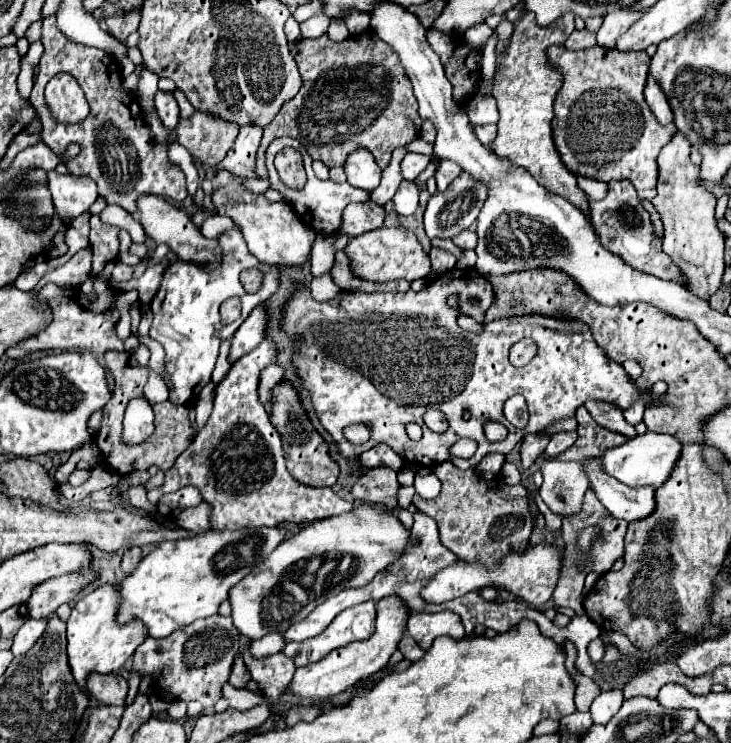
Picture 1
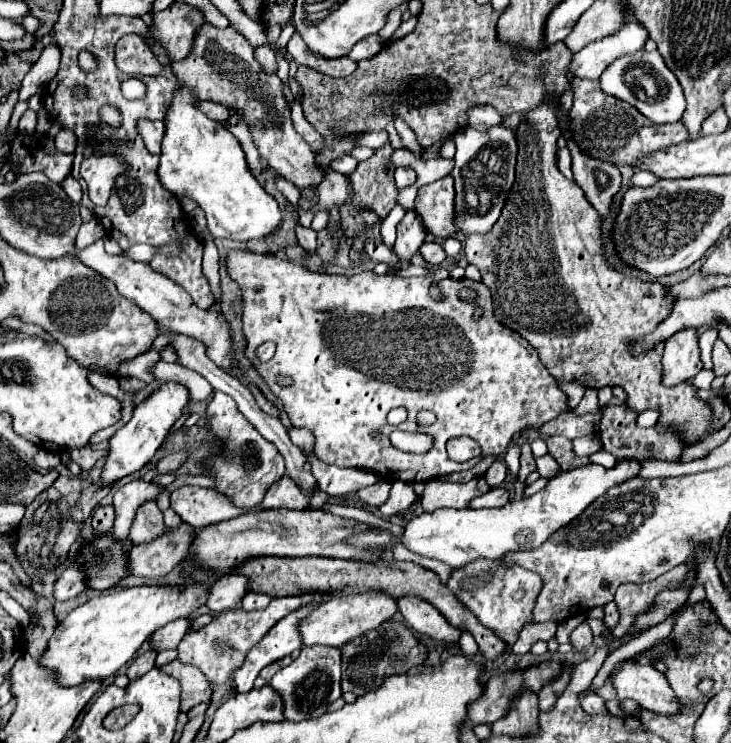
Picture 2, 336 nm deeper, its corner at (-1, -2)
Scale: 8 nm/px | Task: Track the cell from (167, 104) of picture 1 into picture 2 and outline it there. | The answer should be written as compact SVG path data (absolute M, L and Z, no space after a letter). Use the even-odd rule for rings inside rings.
M139 119L137 123L137 133L143 137L145 149L153 155L159 153L161 147L161 139L165 135L165 123L163 121L151 121L151 119Z

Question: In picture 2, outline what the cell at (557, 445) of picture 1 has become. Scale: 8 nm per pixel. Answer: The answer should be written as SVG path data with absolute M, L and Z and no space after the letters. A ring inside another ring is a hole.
M585 435L585 437L575 439L575 441L573 441L573 447L575 447L575 453L577 453L579 457L589 457L589 455L601 451L601 449L603 449L603 443L601 443L601 439L595 437L595 435Z

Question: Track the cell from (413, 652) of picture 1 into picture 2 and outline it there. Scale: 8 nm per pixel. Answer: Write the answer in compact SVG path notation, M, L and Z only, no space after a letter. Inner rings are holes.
M325 645L305 647L291 665L273 675L269 685L281 695L283 715L287 721L317 719L327 713L327 707L335 699L341 697L341 651Z

